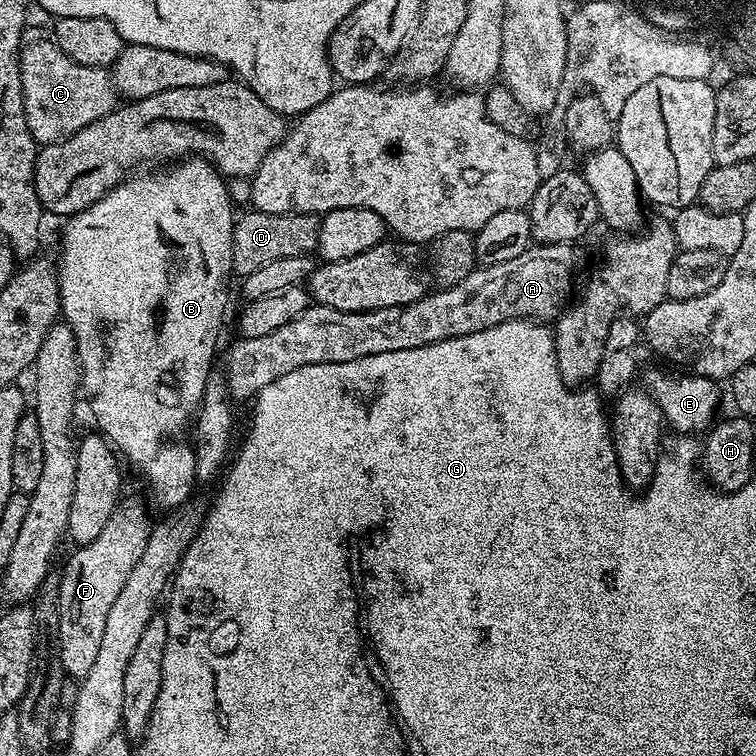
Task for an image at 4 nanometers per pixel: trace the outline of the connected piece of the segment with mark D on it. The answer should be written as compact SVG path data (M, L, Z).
M248 210L232 225L232 272L242 278L266 266L266 262L278 262L278 258L312 256L318 249L319 229L320 216L310 212L266 214Z

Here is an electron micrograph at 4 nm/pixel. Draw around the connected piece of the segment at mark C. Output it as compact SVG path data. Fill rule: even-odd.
M51 39L30 44L21 51L20 74L26 122L37 145L70 138L70 134L78 134L78 130L98 122L98 118L110 114L117 107L118 93L112 85L108 68L82 66L74 62L74 58L66 58Z

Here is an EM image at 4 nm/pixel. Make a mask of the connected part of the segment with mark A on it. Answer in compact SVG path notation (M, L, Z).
M536 244L518 258L510 258L510 262L485 264L477 266L462 282L453 288L440 288L429 291L418 302L410 302L406 306L386 306L373 312L343 312L330 306L313 303L294 322L286 322L286 326L278 326L270 334L262 334L262 338L240 338L228 352L222 371L228 377L228 391L233 401L251 401L270 382L282 378L282 374L290 374L290 370L298 370L307 364L337 364L338 362L354 362L366 358L370 354L386 354L386 350L414 350L418 346L430 346L434 342L442 342L455 336L469 336L475 332L486 330L490 326L498 326L507 320L523 320L535 318L540 322L552 322L564 312L569 303L568 268L576 264L576 252L572 244Z

